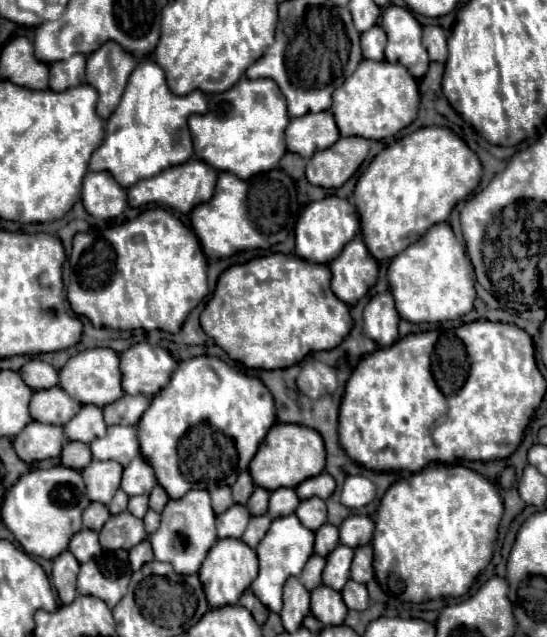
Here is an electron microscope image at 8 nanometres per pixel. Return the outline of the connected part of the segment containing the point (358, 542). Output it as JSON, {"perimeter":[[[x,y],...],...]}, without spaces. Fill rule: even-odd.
{"perimeter":[[[351,515],[347,517],[341,527],[339,527],[339,535],[341,535],[341,543],[345,543],[347,547],[361,547],[367,545],[373,539],[373,521],[365,515]]]}

